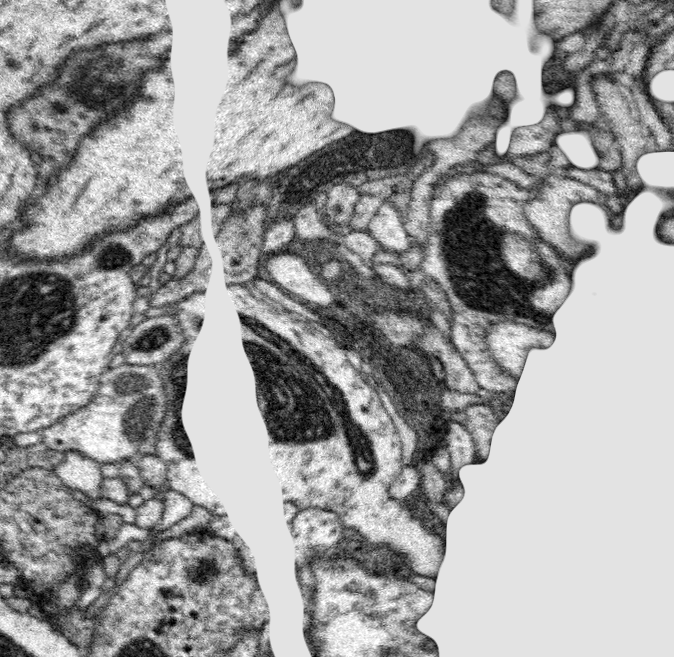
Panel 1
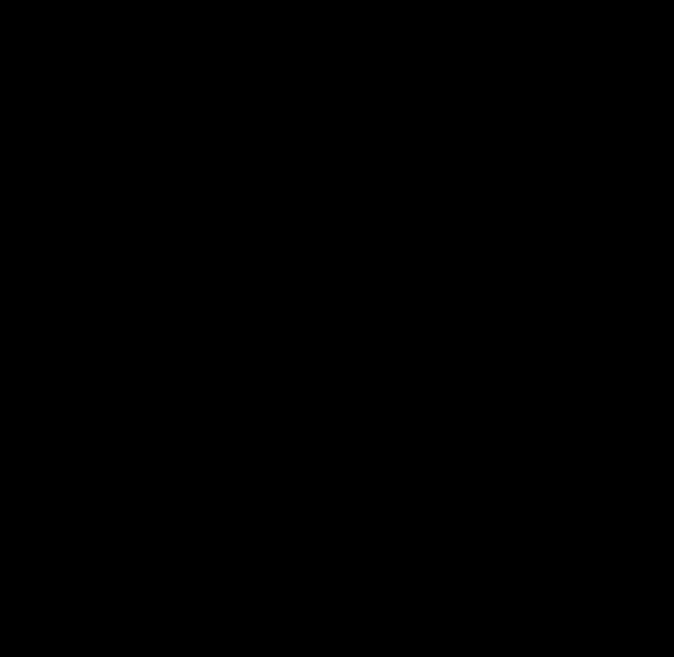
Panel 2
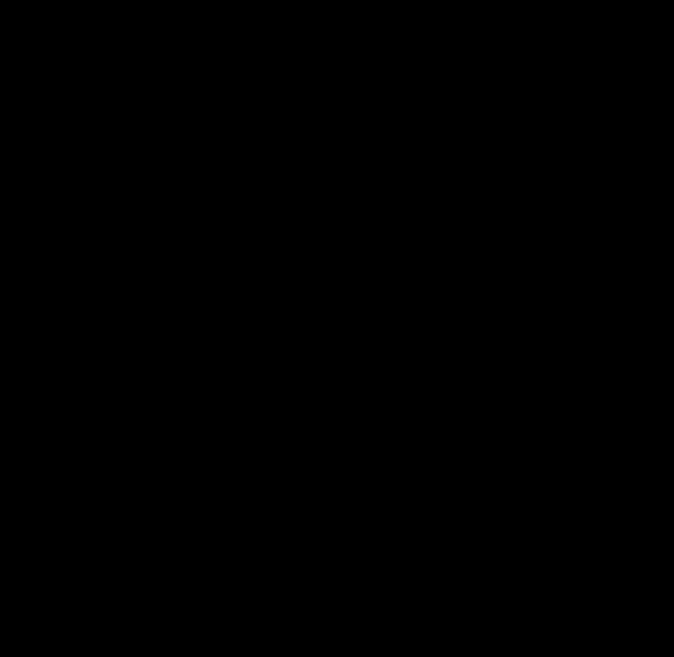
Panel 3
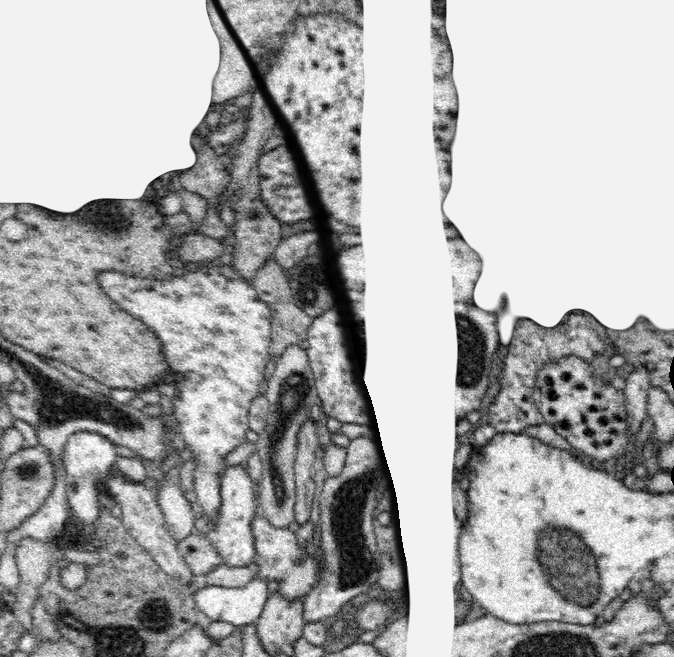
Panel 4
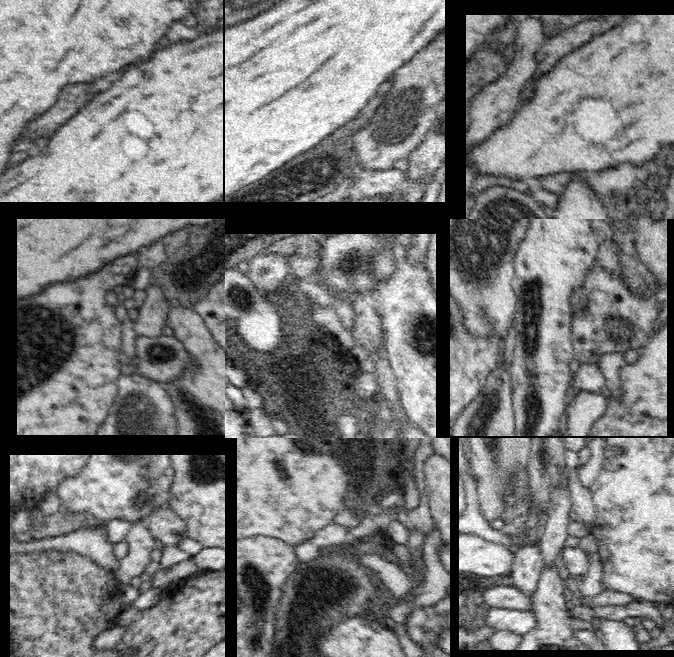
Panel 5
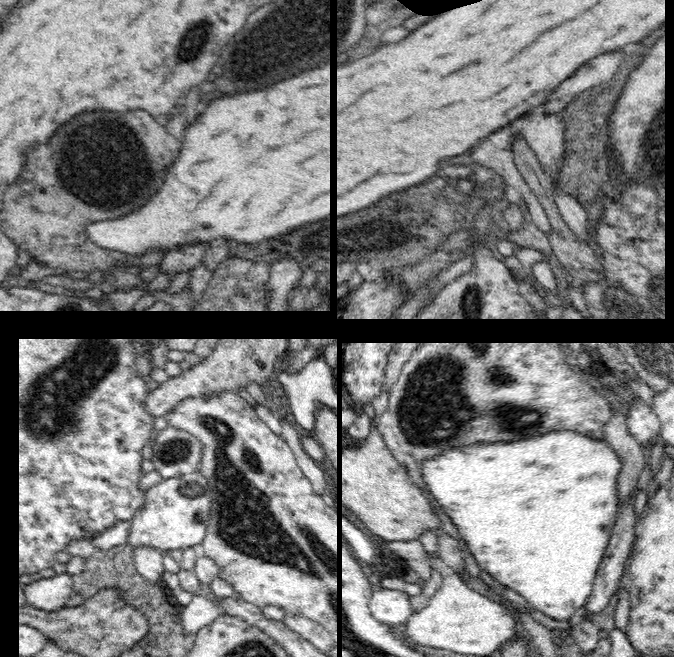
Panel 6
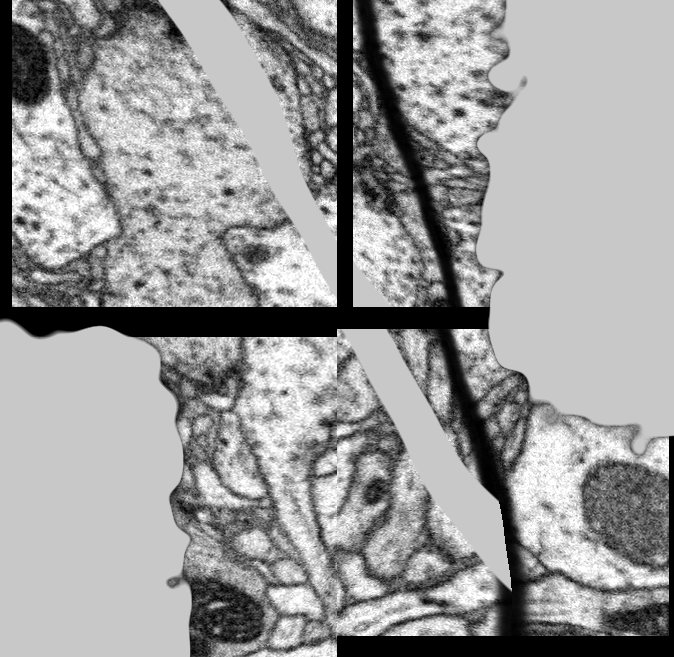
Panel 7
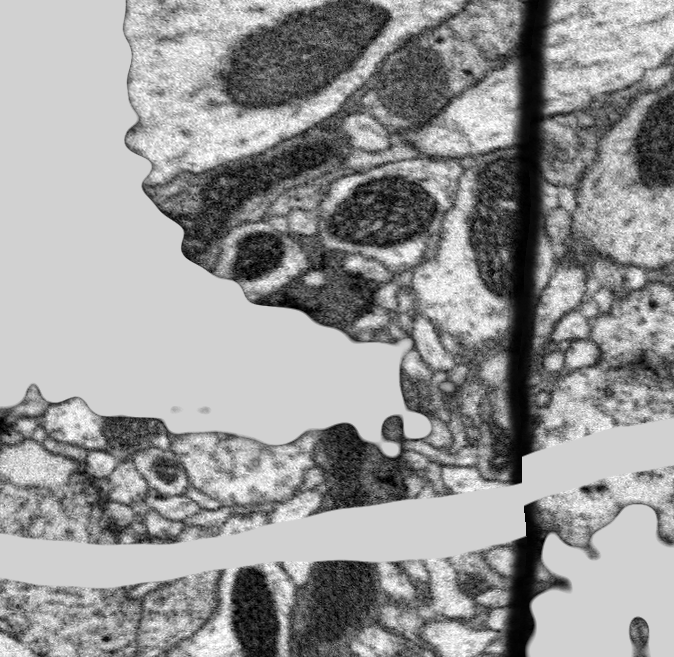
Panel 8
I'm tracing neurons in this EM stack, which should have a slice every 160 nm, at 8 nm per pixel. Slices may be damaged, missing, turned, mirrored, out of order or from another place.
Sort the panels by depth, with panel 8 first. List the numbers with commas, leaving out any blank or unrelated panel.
8, 5, 1, 6, 4, 7

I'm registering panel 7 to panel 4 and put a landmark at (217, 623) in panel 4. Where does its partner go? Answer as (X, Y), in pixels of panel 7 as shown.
(279, 617)

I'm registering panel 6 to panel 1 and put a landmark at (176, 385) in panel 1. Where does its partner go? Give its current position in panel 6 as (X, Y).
(197, 476)

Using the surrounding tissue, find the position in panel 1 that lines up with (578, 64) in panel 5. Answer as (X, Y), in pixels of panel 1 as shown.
(631, 43)

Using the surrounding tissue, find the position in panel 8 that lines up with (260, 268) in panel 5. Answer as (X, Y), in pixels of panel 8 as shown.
(322, 218)

